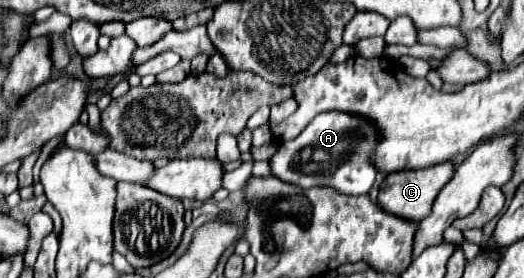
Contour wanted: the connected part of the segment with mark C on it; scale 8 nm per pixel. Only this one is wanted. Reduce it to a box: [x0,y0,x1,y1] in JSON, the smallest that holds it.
[379,160,455,220]

